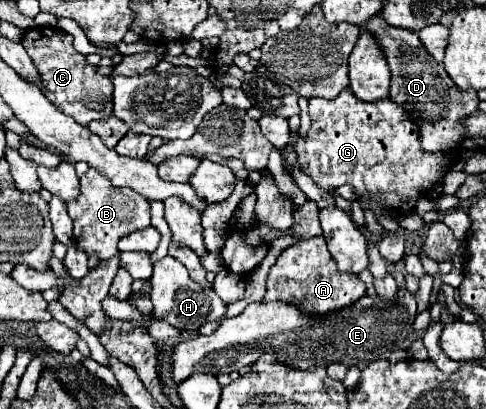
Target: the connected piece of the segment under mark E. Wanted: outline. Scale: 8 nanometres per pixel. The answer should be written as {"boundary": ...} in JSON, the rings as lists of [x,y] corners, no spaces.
{"boundary":[[[399,289],[397,301],[361,297],[357,303],[329,313],[327,317],[307,317],[295,305],[289,303],[251,303],[237,317],[225,319],[221,327],[211,335],[195,335],[177,343],[171,349],[169,371],[173,383],[189,379],[193,373],[231,373],[245,365],[255,363],[263,353],[273,353],[279,363],[309,369],[311,365],[325,367],[327,363],[365,365],[373,359],[387,359],[407,335],[417,315],[415,297],[407,289]]]}

